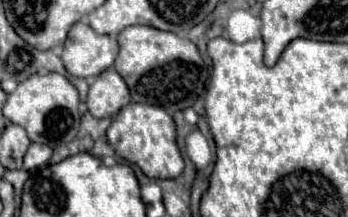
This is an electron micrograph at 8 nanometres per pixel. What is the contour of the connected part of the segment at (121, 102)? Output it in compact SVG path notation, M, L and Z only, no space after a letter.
M103 70L87 94L87 108L95 118L107 118L117 114L125 104L129 104L129 90L125 80L113 70Z

